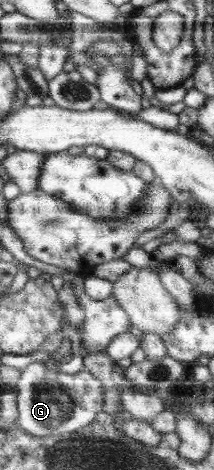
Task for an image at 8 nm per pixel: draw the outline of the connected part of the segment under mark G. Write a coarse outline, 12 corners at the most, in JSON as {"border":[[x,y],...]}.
{"border":[[36,357],[16,384],[19,427],[35,437],[85,427],[103,409],[87,370]]}

